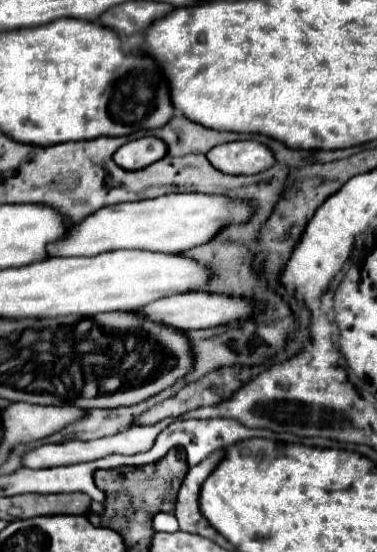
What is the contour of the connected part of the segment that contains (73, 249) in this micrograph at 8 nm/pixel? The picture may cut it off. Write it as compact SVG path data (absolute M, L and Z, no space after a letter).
M173 193L147 201L117 203L71 225L67 237L61 237L47 249L47 257L93 257L119 249L181 253L207 243L223 225L247 221L251 211L251 205L243 201L229 201L227 197L203 193Z

